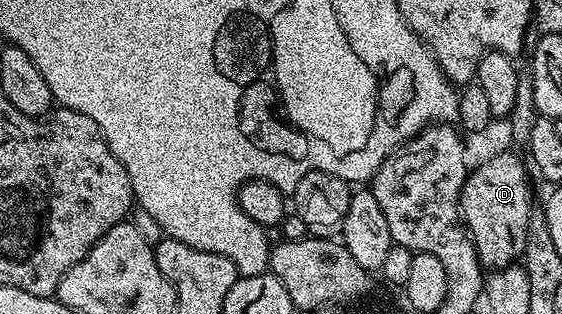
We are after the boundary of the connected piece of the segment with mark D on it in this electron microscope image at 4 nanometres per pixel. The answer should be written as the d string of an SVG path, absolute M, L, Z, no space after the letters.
M496 153L493 157L486 158L477 169L475 166L469 172L468 178L464 180L460 196L460 219L468 228L468 234L472 237L478 259L485 270L505 269L507 265L523 258L528 223L534 216L532 181L528 178L529 166L525 165L512 153Z

